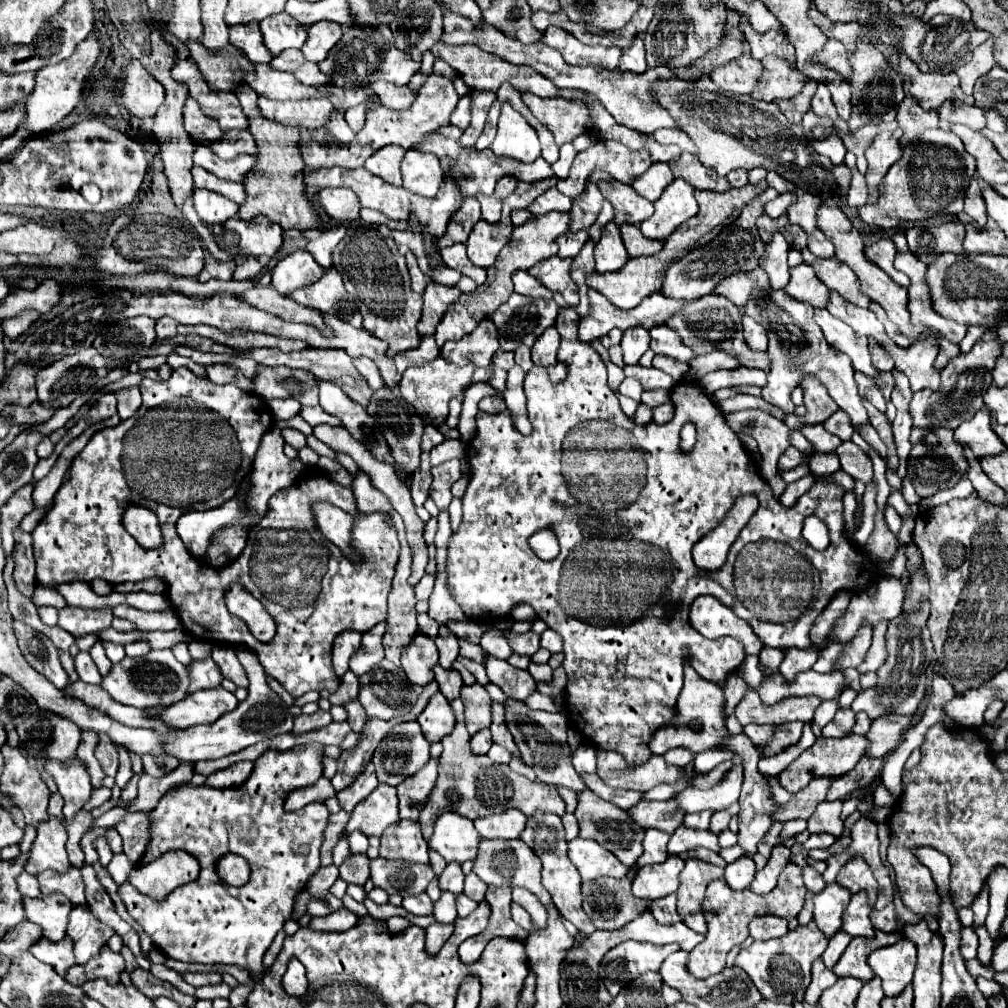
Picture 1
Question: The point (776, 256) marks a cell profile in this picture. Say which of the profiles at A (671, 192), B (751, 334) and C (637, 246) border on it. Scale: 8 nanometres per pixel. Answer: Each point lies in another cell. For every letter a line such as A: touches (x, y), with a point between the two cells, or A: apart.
A: apart
B: apart
C: apart

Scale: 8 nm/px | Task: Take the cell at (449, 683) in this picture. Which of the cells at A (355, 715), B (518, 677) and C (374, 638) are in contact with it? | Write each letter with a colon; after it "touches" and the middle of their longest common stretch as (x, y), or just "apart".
A: apart
B: apart
C: apart

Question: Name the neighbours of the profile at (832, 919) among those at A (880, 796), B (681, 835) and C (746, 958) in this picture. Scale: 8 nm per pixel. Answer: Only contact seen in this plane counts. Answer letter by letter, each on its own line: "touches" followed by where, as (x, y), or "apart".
A: apart
B: apart
C: touches (820, 929)

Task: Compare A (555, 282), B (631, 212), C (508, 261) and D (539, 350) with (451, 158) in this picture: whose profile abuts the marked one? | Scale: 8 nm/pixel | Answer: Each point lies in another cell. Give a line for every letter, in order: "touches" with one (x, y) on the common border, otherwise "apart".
A: apart
B: apart
C: apart
D: apart

